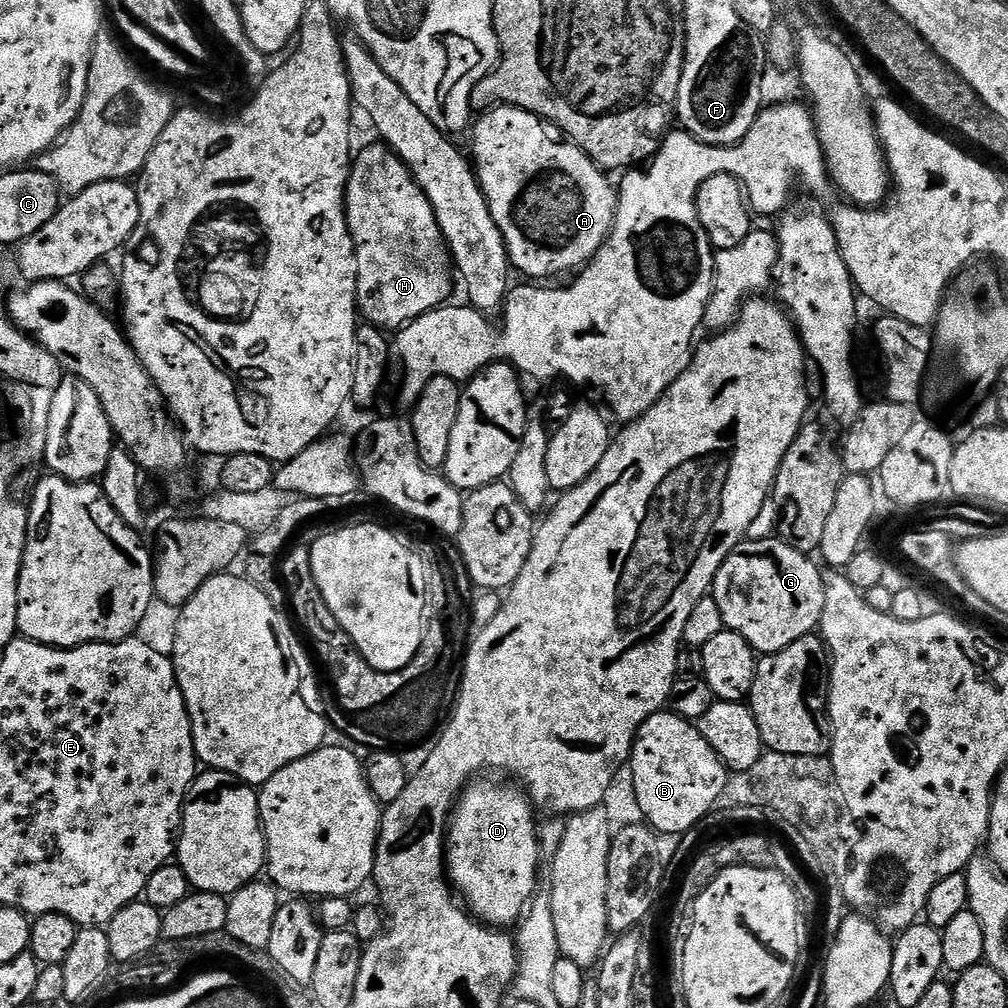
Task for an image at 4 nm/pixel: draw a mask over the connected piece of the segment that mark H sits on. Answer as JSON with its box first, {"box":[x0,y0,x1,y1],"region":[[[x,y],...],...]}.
{"box":[344,142,454,330],"region":[[[383,142],[368,144],[364,149],[355,153],[352,170],[348,173],[348,191],[344,194],[344,207],[348,213],[348,229],[352,235],[352,241],[356,247],[356,306],[359,315],[367,323],[372,324],[381,330],[399,330],[408,323],[409,320],[417,320],[422,314],[432,312],[435,308],[449,303],[448,295],[452,292],[452,274],[454,278],[454,265],[452,257],[449,255],[449,248],[444,241],[442,230],[439,229],[438,219],[431,208],[426,194],[420,189],[418,182],[412,176],[411,170],[404,164],[402,158],[393,152]]]}

